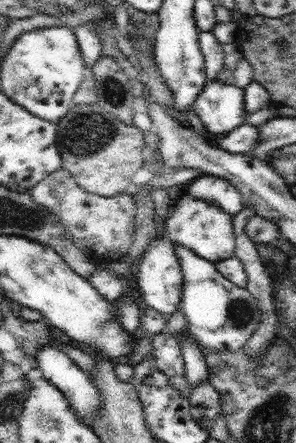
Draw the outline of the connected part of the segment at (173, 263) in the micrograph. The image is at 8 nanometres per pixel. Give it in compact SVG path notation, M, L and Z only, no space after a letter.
M166 236L157 239L158 243L145 251L137 266L137 286L148 307L160 312L167 319L170 315L181 311L184 277L180 261L174 252L173 242Z

